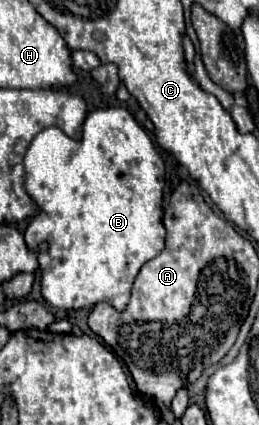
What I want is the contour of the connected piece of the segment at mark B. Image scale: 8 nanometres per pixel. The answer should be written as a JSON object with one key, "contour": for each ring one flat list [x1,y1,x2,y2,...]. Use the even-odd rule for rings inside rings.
{"contour":[[126,108,90,112,84,118,80,140,66,136,58,126,48,126,32,140,24,156,24,188,40,208,26,226,24,240,38,254,42,298,60,310,82,310,106,302,122,312,128,306,138,270,166,248,166,228,162,224,164,162,150,136],[42,242,48,244,46,252,38,252]]}

